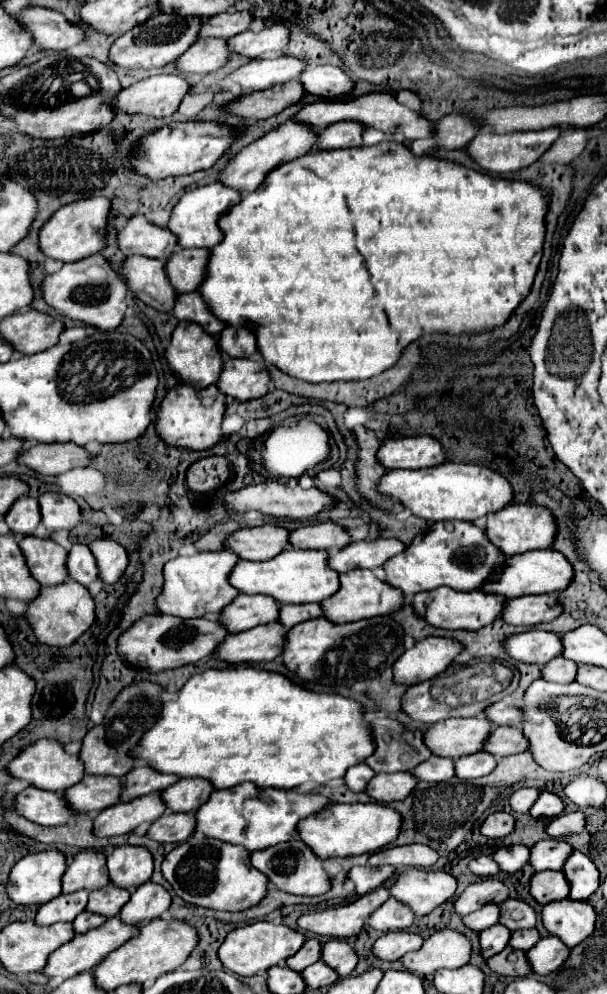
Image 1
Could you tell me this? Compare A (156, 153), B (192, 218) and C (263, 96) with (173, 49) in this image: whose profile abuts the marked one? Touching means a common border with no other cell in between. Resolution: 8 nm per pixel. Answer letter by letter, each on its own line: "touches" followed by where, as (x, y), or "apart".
A: apart
B: apart
C: apart

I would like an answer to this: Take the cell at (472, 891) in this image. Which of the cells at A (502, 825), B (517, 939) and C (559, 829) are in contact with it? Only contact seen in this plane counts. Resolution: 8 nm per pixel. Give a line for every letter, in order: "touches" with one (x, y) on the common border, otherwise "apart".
A: apart
B: apart
C: apart

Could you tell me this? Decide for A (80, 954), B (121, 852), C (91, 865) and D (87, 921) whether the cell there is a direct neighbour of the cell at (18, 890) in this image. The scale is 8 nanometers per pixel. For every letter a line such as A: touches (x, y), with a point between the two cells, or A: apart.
A: apart
B: apart
C: touches (61, 877)
D: apart

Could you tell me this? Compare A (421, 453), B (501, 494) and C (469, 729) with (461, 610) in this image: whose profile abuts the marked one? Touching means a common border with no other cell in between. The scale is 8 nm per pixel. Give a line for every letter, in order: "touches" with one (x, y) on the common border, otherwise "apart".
A: apart
B: apart
C: apart

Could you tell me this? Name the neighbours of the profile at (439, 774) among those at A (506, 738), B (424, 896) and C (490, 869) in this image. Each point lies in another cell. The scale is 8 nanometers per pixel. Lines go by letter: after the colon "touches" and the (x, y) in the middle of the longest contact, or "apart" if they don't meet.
A: apart
B: apart
C: apart

